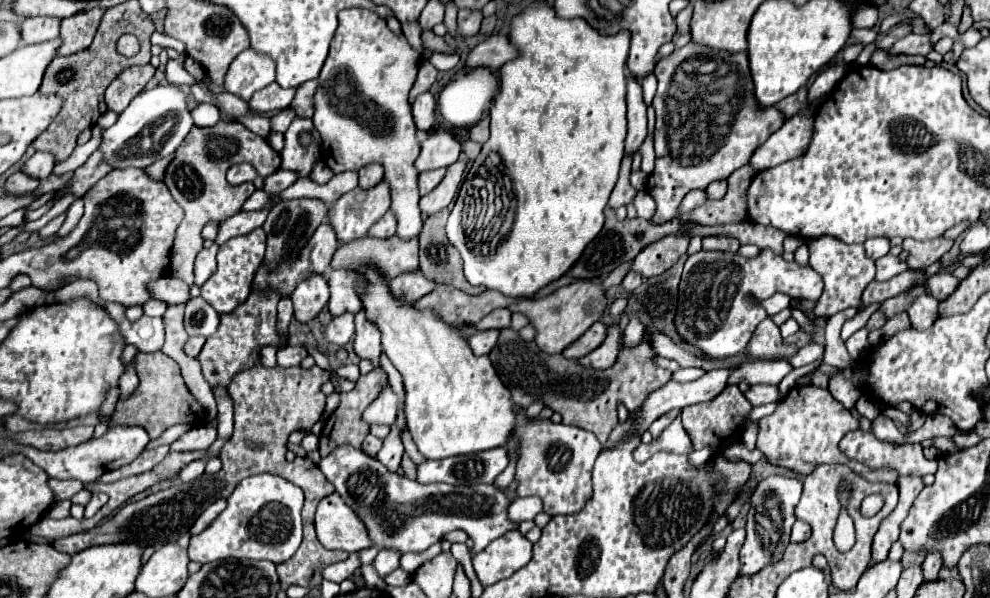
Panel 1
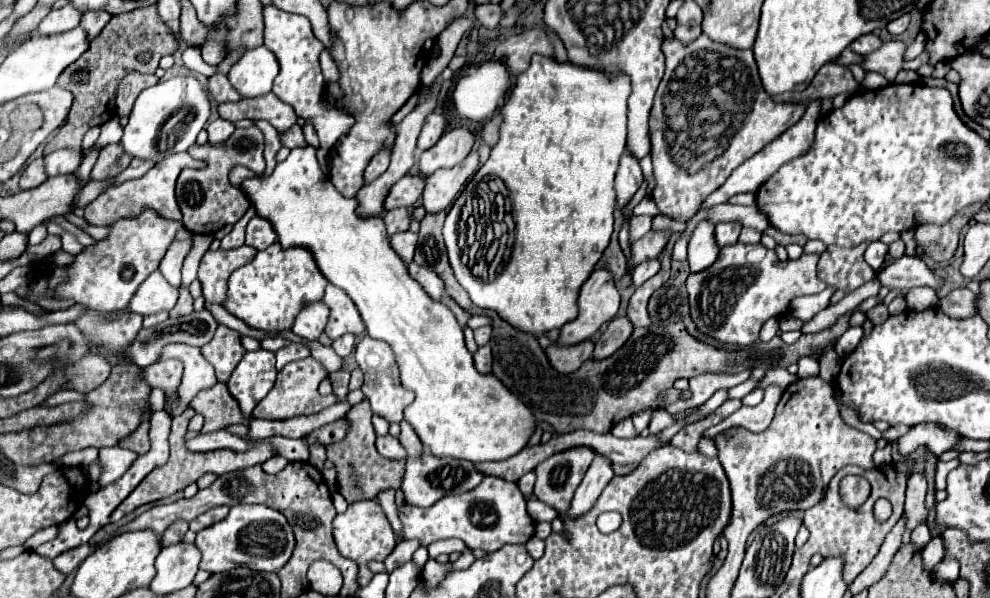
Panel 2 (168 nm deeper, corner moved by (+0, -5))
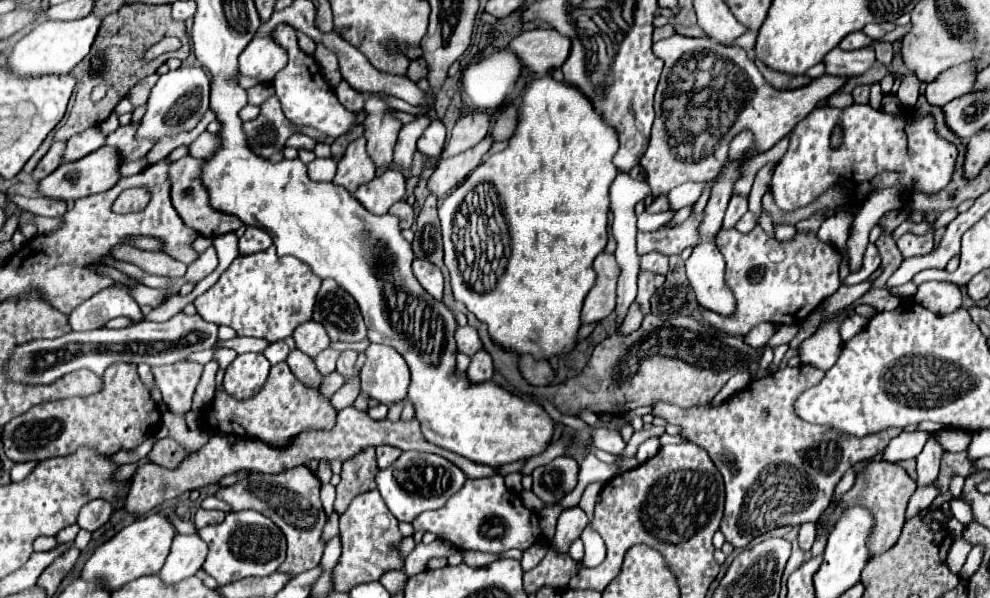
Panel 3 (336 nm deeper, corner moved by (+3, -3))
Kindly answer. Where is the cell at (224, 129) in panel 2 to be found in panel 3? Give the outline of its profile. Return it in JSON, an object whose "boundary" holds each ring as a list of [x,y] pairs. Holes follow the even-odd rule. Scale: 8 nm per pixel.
{"boundary":[[[203,131],[203,133],[189,145],[189,155],[209,159],[211,155],[217,153],[219,147],[221,147],[221,135],[219,135],[219,133]]]}

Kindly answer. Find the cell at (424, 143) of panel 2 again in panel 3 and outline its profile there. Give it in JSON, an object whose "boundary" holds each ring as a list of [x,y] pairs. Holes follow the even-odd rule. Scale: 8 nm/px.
{"boundary":[[[433,119],[429,123],[429,127],[425,129],[425,133],[421,135],[421,139],[417,141],[417,149],[423,155],[437,157],[441,153],[443,145],[445,145],[445,125],[441,119]]]}

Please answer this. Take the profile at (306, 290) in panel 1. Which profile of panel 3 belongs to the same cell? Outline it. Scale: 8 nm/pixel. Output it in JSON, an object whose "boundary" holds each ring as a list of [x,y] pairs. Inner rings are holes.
{"boundary":[[[307,321],[303,325],[297,325],[293,339],[297,343],[297,349],[307,353],[309,357],[315,357],[319,351],[323,351],[329,345],[327,331],[317,321]]]}

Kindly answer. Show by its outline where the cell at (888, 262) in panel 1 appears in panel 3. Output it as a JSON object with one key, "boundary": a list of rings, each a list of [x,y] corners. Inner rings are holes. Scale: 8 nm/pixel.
{"boundary":[[[927,281],[917,287],[915,301],[933,313],[947,315],[961,307],[961,291],[957,285],[947,281]]]}

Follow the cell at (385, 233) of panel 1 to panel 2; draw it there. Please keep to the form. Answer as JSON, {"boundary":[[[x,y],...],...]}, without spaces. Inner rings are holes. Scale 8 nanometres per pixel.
{"boundary":[[[398,207],[398,209],[390,209],[384,213],[384,221],[386,221],[386,229],[388,235],[400,233],[400,231],[408,231],[410,227],[410,209],[408,207]]]}

